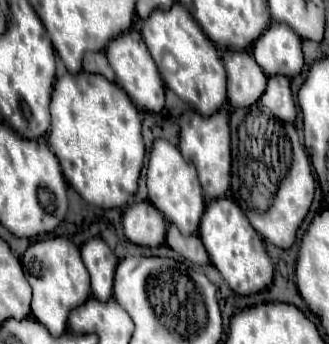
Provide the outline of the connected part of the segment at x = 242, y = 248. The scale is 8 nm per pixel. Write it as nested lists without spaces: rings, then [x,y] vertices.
[[[221,196],[207,204],[205,214],[201,218],[199,234],[201,240],[205,242],[211,264],[221,272],[225,282],[237,294],[253,294],[271,284],[273,280],[271,258],[263,246],[261,236],[255,232],[255,228],[251,226],[251,222],[247,220],[247,216],[233,198]]]

